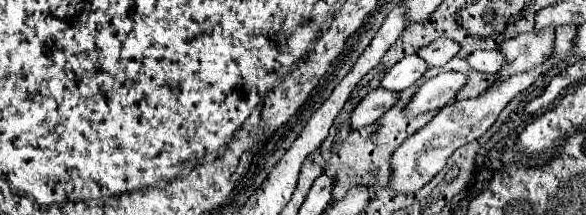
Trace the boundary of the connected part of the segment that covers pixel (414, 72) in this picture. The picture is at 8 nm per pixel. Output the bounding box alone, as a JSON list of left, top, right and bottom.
[381,54,427,92]

